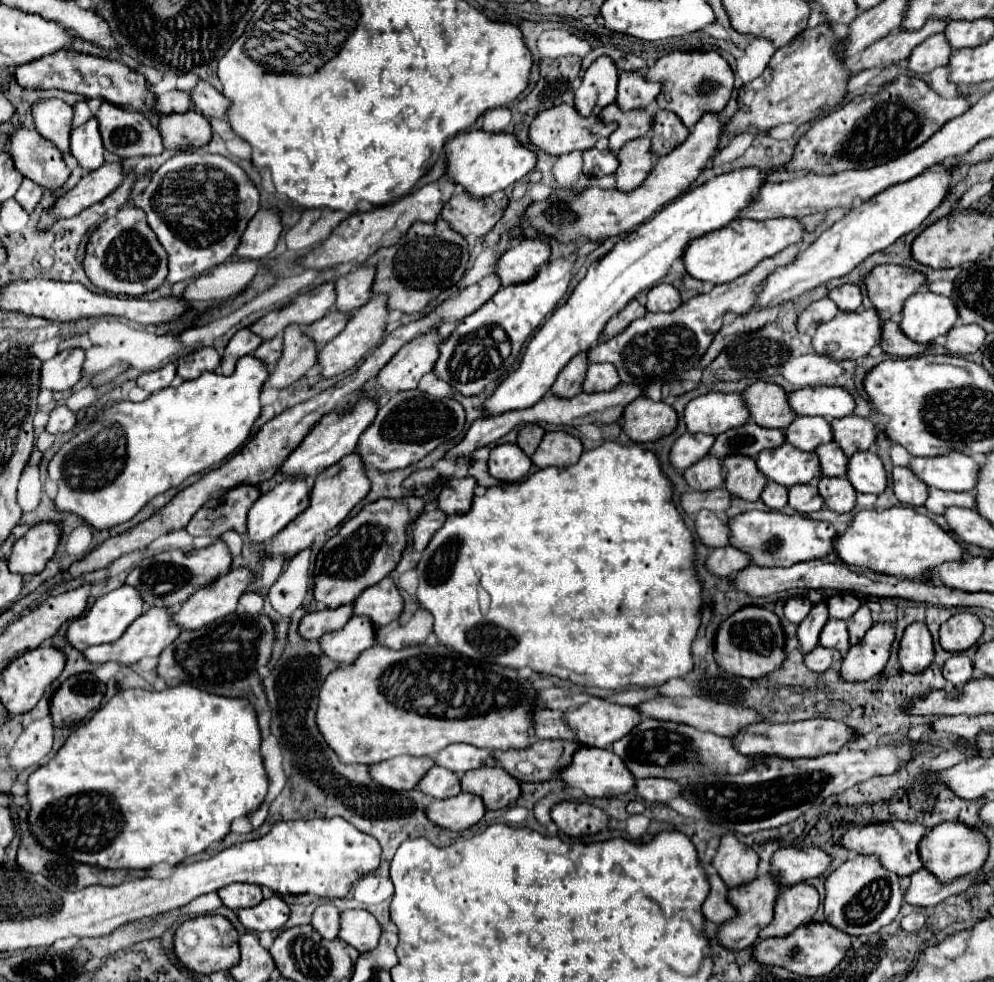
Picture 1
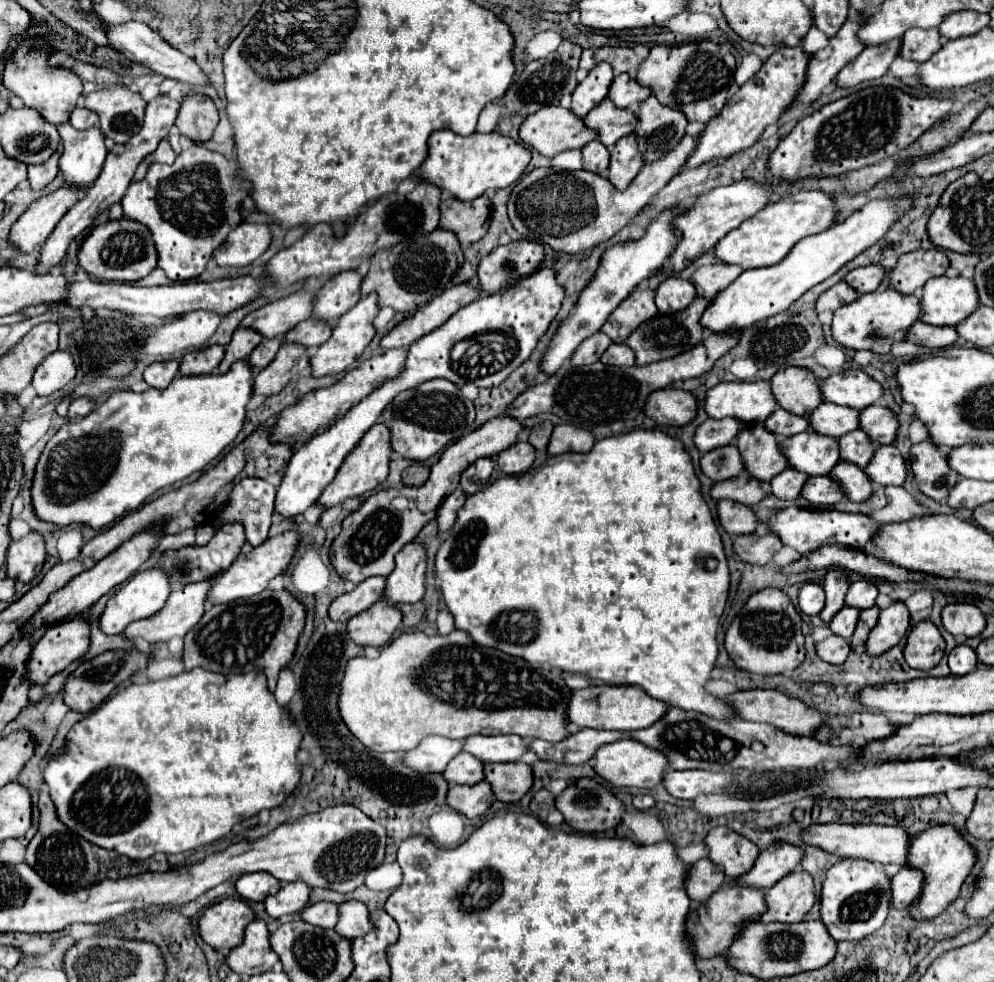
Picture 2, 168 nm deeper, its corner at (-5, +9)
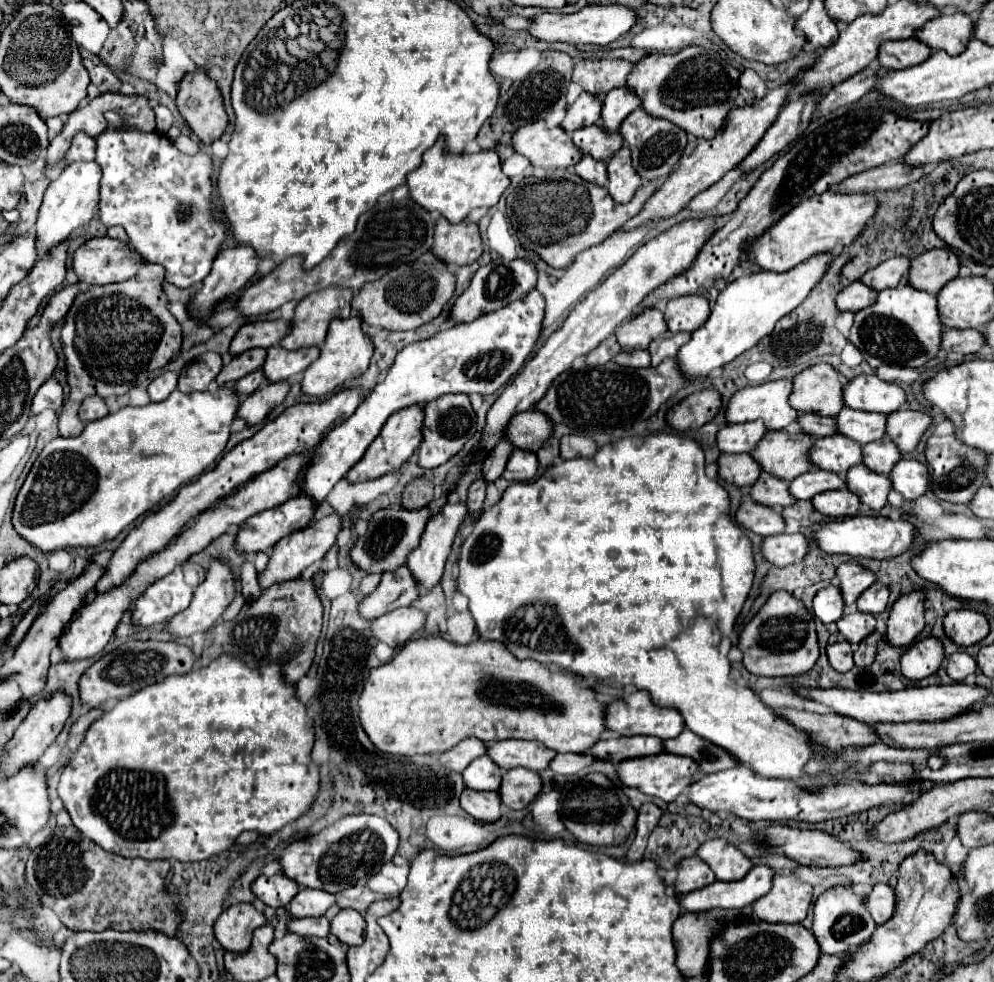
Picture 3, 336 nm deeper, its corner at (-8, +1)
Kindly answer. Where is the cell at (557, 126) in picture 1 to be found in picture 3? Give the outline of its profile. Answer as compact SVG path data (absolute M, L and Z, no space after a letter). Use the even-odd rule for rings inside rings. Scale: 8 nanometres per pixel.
M533 121L515 131L511 137L515 153L529 159L533 167L559 169L575 165L581 153L573 149L571 137L561 127L549 127L545 121Z

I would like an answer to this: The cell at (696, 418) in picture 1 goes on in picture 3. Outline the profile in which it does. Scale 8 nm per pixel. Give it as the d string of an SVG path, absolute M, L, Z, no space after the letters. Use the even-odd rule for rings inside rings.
M767 381L745 387L733 395L725 417L729 423L747 423L761 419L767 429L785 429L797 421L797 411L789 405L793 381Z

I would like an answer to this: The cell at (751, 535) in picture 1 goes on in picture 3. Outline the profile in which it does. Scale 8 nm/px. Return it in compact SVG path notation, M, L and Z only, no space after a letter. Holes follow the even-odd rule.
M851 517L835 521L821 531L813 531L815 541L827 553L847 553L851 557L869 557L869 559L891 559L911 549L915 541L915 525L905 519L891 521L889 517ZM857 551L857 553L853 553Z

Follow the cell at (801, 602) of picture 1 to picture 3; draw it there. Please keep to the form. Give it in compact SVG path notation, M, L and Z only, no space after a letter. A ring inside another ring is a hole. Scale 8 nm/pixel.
M827 585L817 591L813 599L813 611L825 625L839 621L843 615L843 609L845 609L845 601L839 587Z

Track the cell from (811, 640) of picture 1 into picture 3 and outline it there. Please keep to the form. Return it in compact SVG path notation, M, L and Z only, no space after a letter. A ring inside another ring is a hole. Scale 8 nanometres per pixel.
M857 561L841 563L837 569L837 577L841 579L841 591L845 603L855 603L857 597L875 583L875 573L867 567L863 567Z

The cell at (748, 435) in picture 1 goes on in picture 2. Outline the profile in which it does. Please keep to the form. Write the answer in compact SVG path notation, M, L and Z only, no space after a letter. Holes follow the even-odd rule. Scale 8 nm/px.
M776 409L766 421L764 421L766 431L778 435L778 437L790 437L796 433L802 433L808 429L808 419L806 417L798 417L794 413L788 413L784 409Z

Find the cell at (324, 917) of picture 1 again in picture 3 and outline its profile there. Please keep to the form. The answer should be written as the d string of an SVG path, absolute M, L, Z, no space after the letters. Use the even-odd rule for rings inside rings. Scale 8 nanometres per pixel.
M305 917L305 919L289 919L287 929L301 937L327 937L329 935L329 921L327 917Z

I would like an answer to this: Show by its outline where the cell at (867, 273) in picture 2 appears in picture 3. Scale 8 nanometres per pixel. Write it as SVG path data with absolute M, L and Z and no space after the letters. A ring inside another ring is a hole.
M891 257L881 265L877 265L875 269L871 269L869 273L865 273L861 281L877 291L883 291L889 287L897 287L907 269L909 269L909 257Z

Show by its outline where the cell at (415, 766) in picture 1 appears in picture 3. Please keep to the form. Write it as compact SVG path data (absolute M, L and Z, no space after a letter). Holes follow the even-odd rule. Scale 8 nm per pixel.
M465 739L459 745L455 745L453 749L441 753L439 755L439 761L443 765L447 765L451 771L461 773L461 771L465 771L465 767L473 759L477 759L477 757L481 757L485 753L487 753L487 745L485 743L481 743L479 739Z

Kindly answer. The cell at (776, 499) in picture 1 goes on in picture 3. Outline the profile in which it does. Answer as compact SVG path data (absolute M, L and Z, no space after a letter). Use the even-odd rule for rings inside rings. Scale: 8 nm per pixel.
M813 467L809 473L803 473L797 479L793 479L789 491L793 491L793 497L797 499L813 499L817 493L841 487L845 487L845 479L841 475Z

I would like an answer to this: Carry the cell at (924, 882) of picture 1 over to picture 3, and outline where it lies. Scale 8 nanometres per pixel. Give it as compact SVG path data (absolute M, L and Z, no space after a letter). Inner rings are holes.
M875 883L871 893L865 897L865 907L877 925L885 923L895 909L895 891L885 883Z

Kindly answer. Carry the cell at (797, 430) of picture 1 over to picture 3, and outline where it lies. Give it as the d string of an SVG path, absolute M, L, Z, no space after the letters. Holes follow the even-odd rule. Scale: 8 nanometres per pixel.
M843 407L841 413L837 415L837 425L839 425L841 435L853 437L853 441L865 445L865 443L885 437L887 415L855 411L855 409Z

